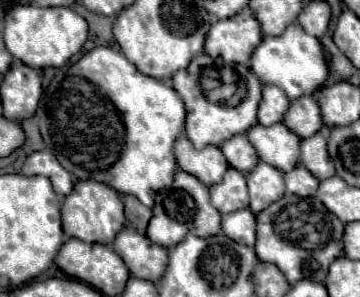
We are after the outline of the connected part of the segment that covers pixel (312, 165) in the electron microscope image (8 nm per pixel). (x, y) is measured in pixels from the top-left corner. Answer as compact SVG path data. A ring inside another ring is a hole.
M323 126L321 132L313 134L311 138L301 140L301 164L317 176L317 180L325 180L335 174L335 168L331 164L329 152L327 152L327 140L329 140L329 128Z

